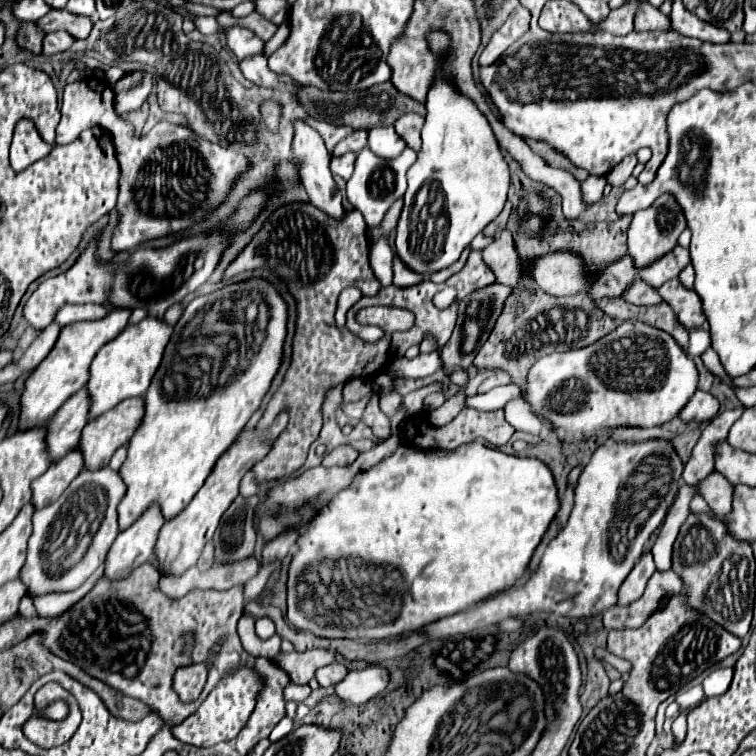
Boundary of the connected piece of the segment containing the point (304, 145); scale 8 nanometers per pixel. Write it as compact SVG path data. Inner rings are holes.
M296 119L292 125L294 125L294 157L296 157L298 165L300 165L300 179L302 179L304 187L306 187L306 191L308 191L310 203L314 203L318 209L326 211L328 215L342 217L344 215L342 197L336 195L338 189L336 189L336 183L334 183L330 167L328 167L330 165L330 153L324 147L324 139L304 119Z

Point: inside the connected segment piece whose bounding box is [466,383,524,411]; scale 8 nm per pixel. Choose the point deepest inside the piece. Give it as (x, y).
(496, 399)

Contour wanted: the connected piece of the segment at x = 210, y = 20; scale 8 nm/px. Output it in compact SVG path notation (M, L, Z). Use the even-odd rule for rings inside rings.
M196 15L196 17L194 17L194 25L196 25L196 29L198 29L200 33L204 33L204 35L208 35L208 33L218 33L218 31L220 31L220 27L218 27L218 23L216 23L214 17Z

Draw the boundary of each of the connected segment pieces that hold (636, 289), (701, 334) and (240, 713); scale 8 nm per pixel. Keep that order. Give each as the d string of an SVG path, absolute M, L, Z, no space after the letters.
M634 277L634 281L622 293L622 299L630 301L634 305L654 305L654 303L660 303L662 301L662 297L658 295L658 291L654 287L650 287L640 277Z
M694 329L694 331L690 331L688 353L692 357L700 357L710 345L712 345L712 337L710 337L710 333L706 329Z
M244 667L238 669L234 675L222 679L210 691L206 701L198 707L198 711L194 715L190 715L186 721L182 721L180 725L174 727L174 735L182 743L196 745L196 747L212 747L216 743L234 739L246 725L250 711L254 709L254 703L256 703L256 693L260 689L262 689L262 681L252 669L244 669Z

